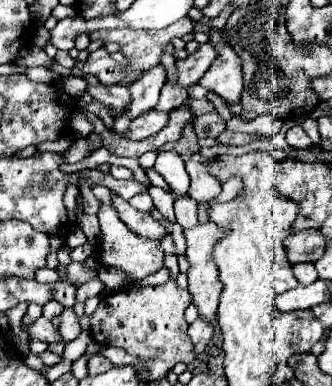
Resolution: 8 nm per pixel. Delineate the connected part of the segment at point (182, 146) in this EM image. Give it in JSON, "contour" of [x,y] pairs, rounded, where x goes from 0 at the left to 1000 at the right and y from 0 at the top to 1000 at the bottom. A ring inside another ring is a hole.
{"contour":[[[560,326],[560,332],[554,332],[548,358],[518,373],[518,389],[524,389],[536,404],[548,404],[548,415],[566,415],[578,399],[590,399],[590,394],[602,389],[602,378],[596,378],[596,352],[590,352],[590,342],[584,342],[578,326]]]}

